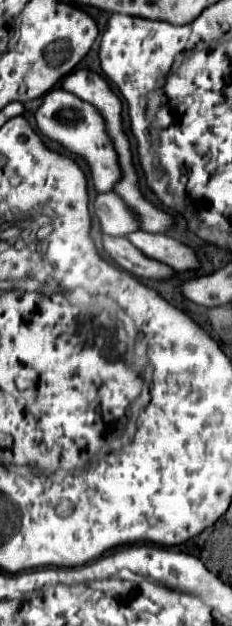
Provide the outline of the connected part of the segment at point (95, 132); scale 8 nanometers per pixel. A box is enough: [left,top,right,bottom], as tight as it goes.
[35,87,123,193]

